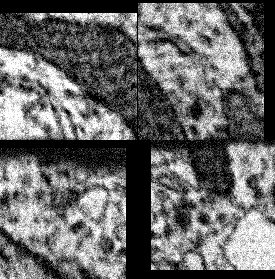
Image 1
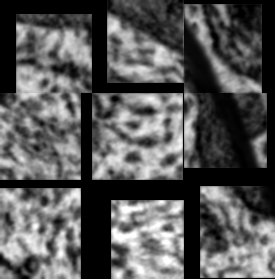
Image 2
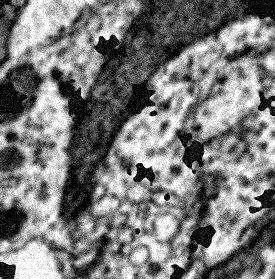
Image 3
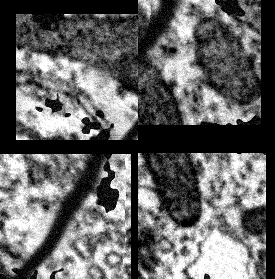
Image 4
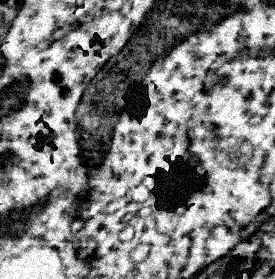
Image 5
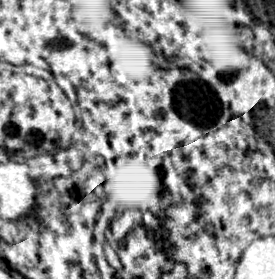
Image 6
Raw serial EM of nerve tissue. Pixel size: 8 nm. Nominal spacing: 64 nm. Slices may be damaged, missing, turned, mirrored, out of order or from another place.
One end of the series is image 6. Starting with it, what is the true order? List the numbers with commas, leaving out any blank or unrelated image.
6, 2, 4, 1, 3, 5

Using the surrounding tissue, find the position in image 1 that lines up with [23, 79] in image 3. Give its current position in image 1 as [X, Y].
[241, 112]

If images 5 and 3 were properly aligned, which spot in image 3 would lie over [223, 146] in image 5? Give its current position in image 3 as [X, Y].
[222, 145]

